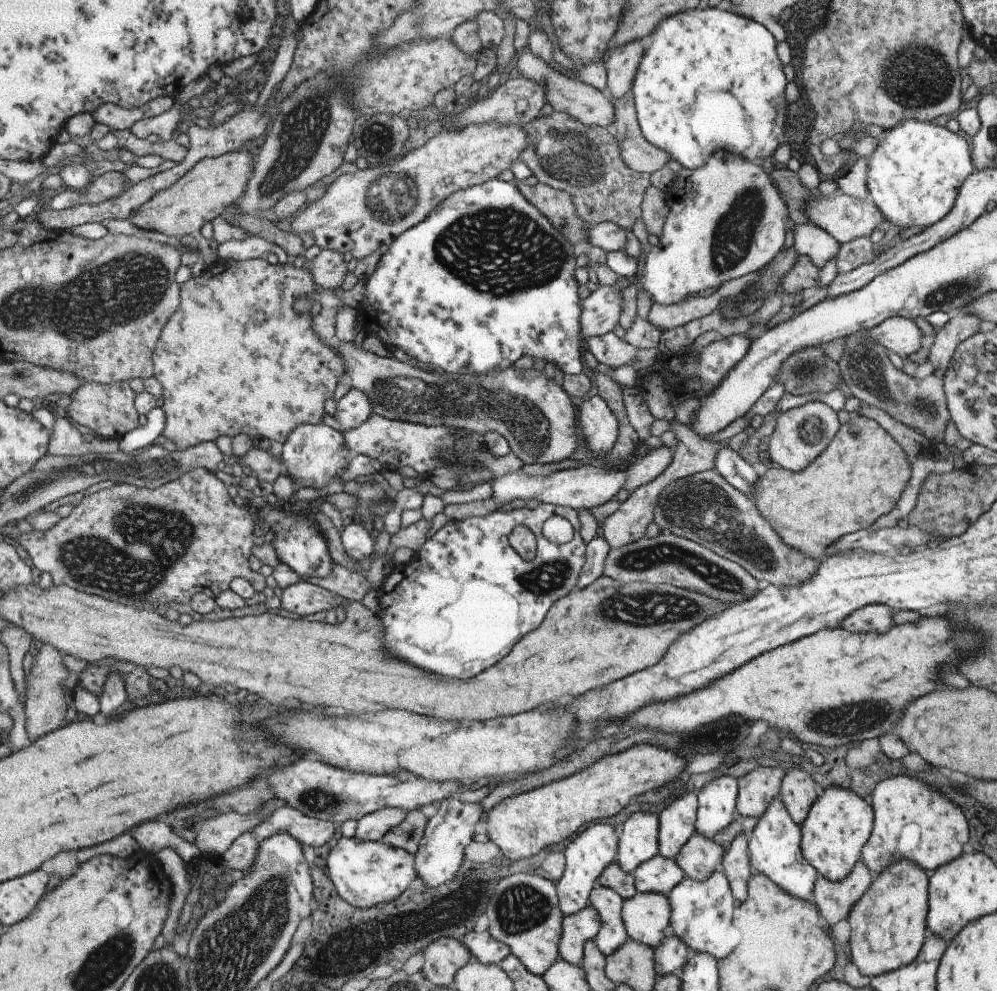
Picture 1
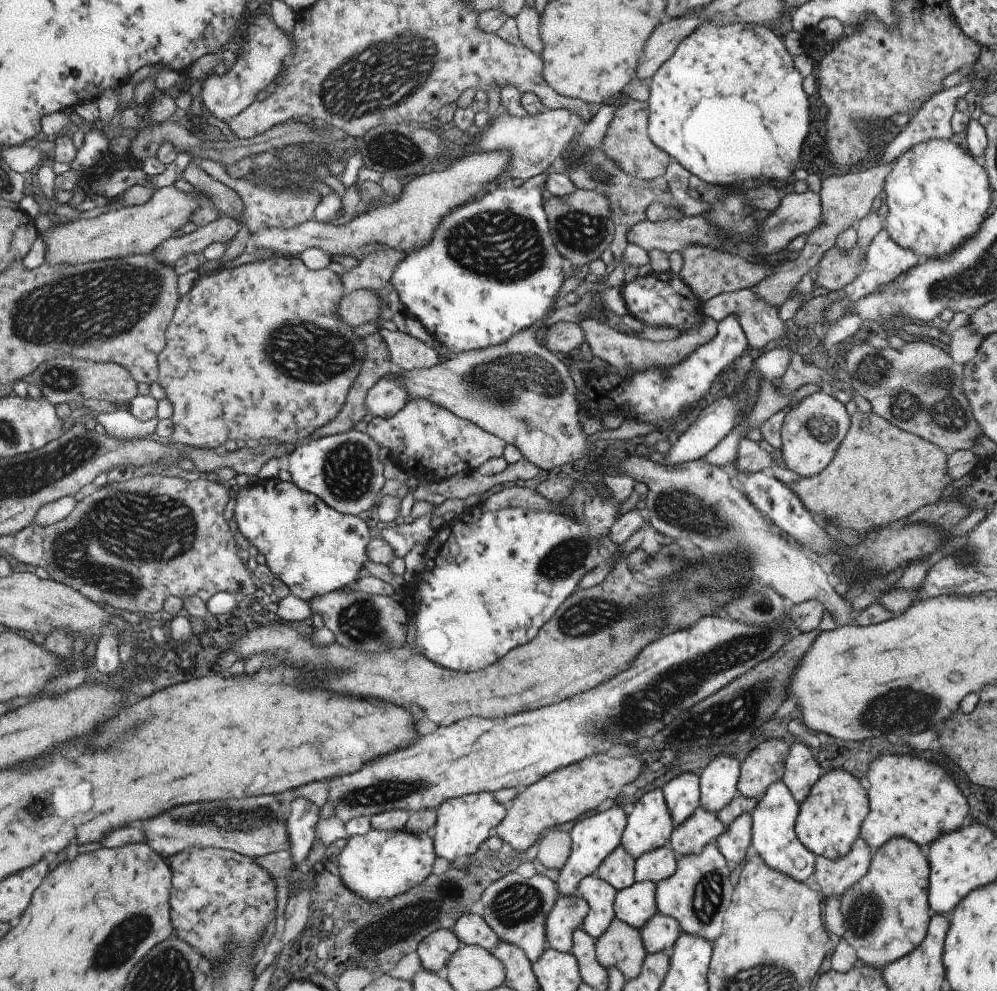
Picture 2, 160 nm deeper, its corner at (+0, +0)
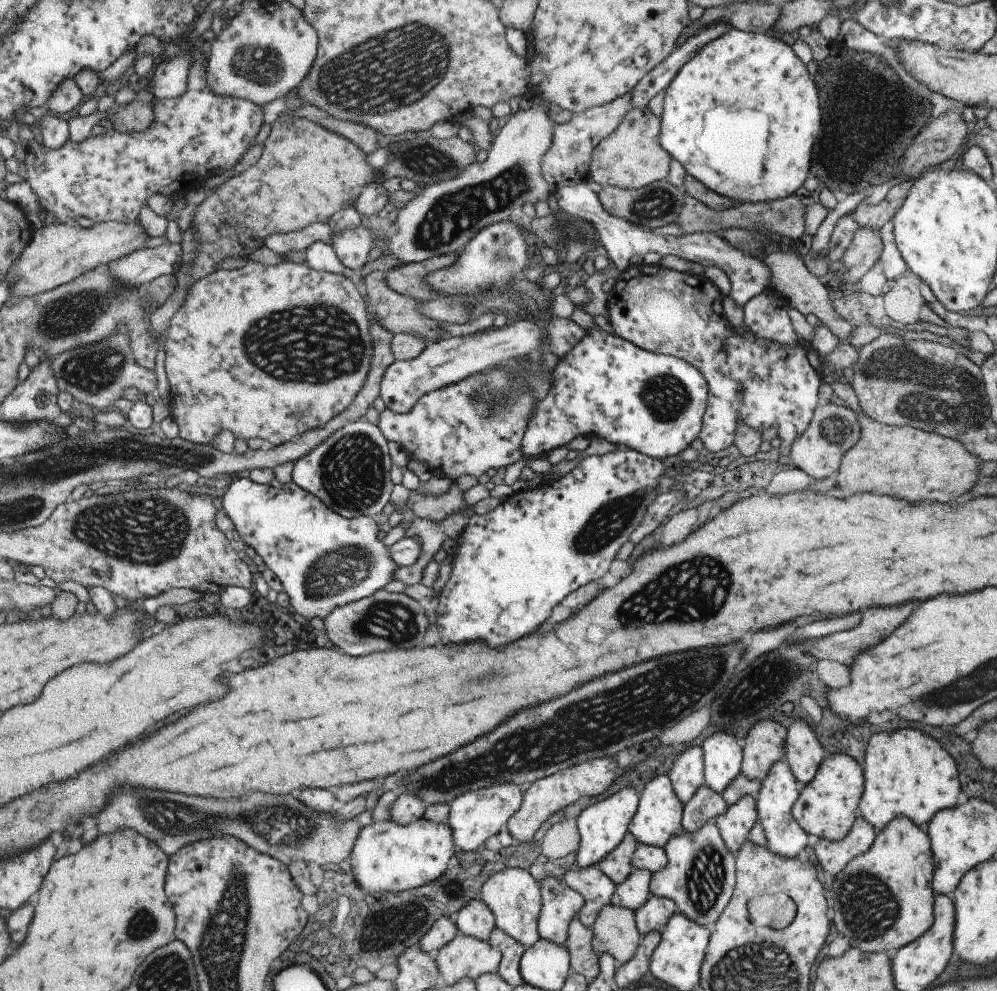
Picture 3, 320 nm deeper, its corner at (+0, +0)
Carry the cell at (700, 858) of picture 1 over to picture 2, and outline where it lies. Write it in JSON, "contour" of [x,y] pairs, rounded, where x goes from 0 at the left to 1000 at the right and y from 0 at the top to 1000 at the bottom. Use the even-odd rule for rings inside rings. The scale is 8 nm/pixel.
{"contour":[[[699,812],[697,817],[674,838],[669,854],[672,854],[679,864],[700,861],[709,850],[717,850],[726,831],[713,818]]]}

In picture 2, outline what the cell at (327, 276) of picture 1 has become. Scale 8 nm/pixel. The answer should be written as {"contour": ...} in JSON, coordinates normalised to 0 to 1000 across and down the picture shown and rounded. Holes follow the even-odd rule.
{"contour":[[[384,250],[378,255],[371,255],[358,268],[341,279],[345,295],[355,292],[381,293],[391,285],[396,269],[405,261],[407,256],[397,251]]]}

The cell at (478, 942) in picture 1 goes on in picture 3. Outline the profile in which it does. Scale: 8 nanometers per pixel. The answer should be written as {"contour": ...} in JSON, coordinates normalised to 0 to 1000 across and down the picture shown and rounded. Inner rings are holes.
{"contour":[[[482,907],[469,908],[456,924],[460,941],[488,950],[495,932],[494,921]]]}

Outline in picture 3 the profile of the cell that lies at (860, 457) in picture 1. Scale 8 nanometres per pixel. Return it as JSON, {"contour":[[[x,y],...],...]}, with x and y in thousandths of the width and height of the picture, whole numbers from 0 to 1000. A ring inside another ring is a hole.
{"contour":[[[838,384],[830,387],[837,399],[858,416],[863,428],[863,441],[844,461],[842,474],[839,476],[838,491],[844,493],[842,501],[871,496],[906,503],[912,507],[950,507],[962,501],[966,501],[968,505],[974,501],[972,494],[983,480],[981,468],[984,464],[970,456],[964,445],[912,429],[881,427],[864,416],[853,386]]]}

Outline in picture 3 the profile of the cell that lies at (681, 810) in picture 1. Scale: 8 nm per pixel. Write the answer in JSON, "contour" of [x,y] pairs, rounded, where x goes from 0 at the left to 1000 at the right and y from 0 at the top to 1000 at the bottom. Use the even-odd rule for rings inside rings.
{"contour":[[[701,752],[679,756],[677,767],[669,783],[685,812],[706,789],[705,774],[704,757]]]}

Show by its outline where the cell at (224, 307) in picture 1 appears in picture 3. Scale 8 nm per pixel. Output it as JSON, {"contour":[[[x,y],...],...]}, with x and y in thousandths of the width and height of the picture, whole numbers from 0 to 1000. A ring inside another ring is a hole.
{"contour":[[[290,262],[268,268],[249,263],[242,270],[218,271],[205,279],[188,293],[188,299],[184,301],[183,308],[170,323],[165,334],[163,369],[170,387],[170,420],[179,430],[179,440],[189,447],[210,449],[221,434],[230,434],[236,442],[244,442],[244,444],[264,442],[270,448],[278,450],[298,439],[303,439],[306,435],[326,428],[350,410],[367,382],[373,356],[370,328],[370,317],[367,315],[365,303],[358,296],[355,284],[351,284],[344,277],[317,273],[306,265],[296,265]],[[246,353],[254,355],[254,371],[252,371],[252,363],[248,361]]]}

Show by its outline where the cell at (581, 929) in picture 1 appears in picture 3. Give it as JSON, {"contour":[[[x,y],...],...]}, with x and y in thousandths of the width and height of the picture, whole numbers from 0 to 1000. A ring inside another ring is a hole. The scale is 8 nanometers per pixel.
{"contour":[[[555,884],[539,889],[542,898],[542,919],[539,927],[540,943],[557,953],[566,953],[570,932],[580,922],[585,905]]]}

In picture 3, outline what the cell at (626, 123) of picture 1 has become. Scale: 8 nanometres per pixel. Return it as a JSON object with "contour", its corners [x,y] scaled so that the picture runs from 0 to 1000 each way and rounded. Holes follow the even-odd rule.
{"contour":[[[650,109],[633,110],[619,129],[603,140],[594,151],[591,182],[597,186],[622,191],[640,191],[654,184],[667,181],[671,174],[671,155],[661,143],[662,122]]]}

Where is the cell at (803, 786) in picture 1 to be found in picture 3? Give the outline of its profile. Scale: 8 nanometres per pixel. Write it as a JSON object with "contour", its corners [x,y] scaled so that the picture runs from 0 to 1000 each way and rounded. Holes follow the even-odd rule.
{"contour":[[[796,725],[788,735],[786,767],[801,793],[810,790],[826,766],[826,755],[815,736],[805,727]]]}

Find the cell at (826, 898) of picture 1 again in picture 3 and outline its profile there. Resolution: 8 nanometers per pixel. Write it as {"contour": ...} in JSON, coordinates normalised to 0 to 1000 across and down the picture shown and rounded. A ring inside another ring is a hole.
{"contour":[[[862,822],[858,824],[852,840],[842,848],[832,849],[826,846],[817,847],[815,852],[817,866],[819,866],[819,874],[823,875],[827,880],[828,886],[838,884],[857,864],[868,860],[872,853],[876,850],[878,844],[877,836]]]}

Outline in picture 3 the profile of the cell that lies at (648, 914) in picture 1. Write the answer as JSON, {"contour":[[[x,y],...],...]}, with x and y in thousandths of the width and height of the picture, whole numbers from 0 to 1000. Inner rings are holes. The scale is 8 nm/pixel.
{"contour":[[[647,877],[635,878],[621,891],[612,904],[612,910],[618,915],[627,915],[635,920],[652,903],[652,880]]]}

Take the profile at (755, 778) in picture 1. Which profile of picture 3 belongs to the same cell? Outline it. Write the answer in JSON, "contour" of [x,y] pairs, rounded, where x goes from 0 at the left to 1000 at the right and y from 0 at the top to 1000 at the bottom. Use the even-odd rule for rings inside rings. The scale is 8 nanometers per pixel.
{"contour":[[[774,726],[758,728],[746,744],[742,779],[751,787],[765,787],[771,774],[786,765],[788,735]]]}

